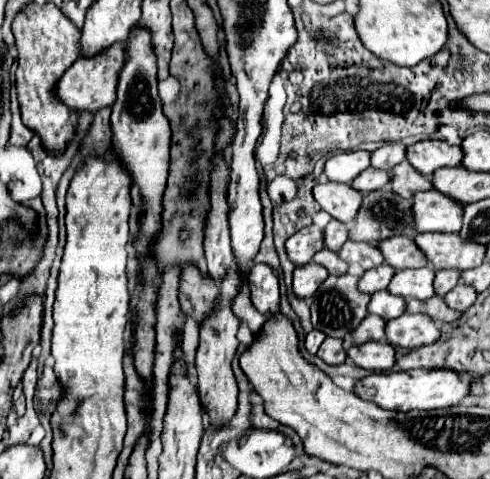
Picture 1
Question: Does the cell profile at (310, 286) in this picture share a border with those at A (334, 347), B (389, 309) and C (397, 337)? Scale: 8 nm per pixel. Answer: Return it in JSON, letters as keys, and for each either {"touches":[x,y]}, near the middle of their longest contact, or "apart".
{"A":"apart","B":"apart","C":"apart"}

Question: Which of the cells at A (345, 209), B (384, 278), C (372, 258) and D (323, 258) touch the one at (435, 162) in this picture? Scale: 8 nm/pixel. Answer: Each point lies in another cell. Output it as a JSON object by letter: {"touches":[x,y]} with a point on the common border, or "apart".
{"A":"apart","B":"apart","C":"apart","D":"apart"}

